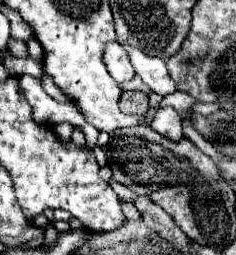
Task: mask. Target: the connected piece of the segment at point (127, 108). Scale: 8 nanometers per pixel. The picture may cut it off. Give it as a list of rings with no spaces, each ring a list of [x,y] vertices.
[[[121,92],[119,108],[129,114],[143,114],[149,106],[149,98],[145,92]]]

